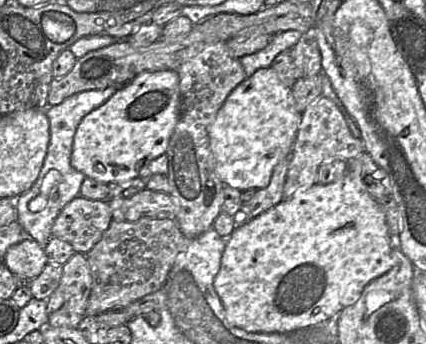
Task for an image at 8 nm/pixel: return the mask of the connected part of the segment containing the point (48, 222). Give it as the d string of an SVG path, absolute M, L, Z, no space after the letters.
M108 87L74 94L56 106L45 110L49 120L50 140L40 174L33 186L16 197L17 222L43 249L52 237L51 229L63 208L74 198L80 197L80 188L86 178L70 163L74 136L82 119L109 100L121 87Z

